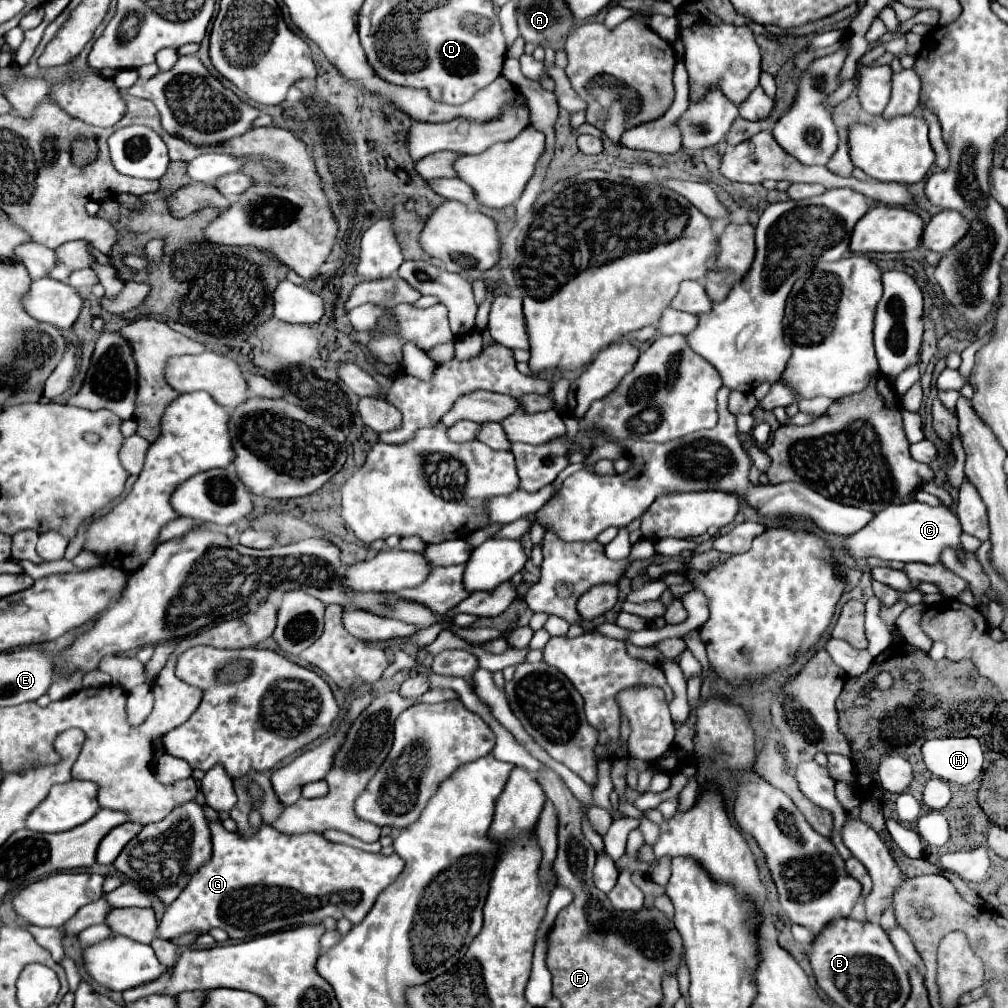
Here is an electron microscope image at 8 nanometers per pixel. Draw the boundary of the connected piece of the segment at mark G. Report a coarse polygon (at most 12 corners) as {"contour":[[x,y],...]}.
{"contour":[[209,821],[159,937],[361,923],[399,855]]}

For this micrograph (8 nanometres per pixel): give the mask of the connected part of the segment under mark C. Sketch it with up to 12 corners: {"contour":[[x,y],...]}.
{"contour":[[919,501],[847,537],[853,557],[939,565],[963,559],[961,523]]}

